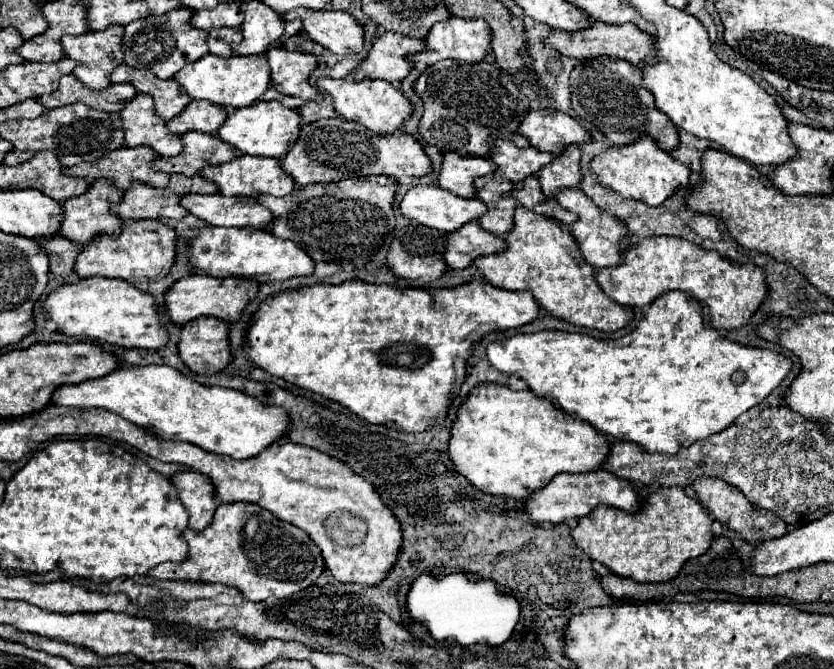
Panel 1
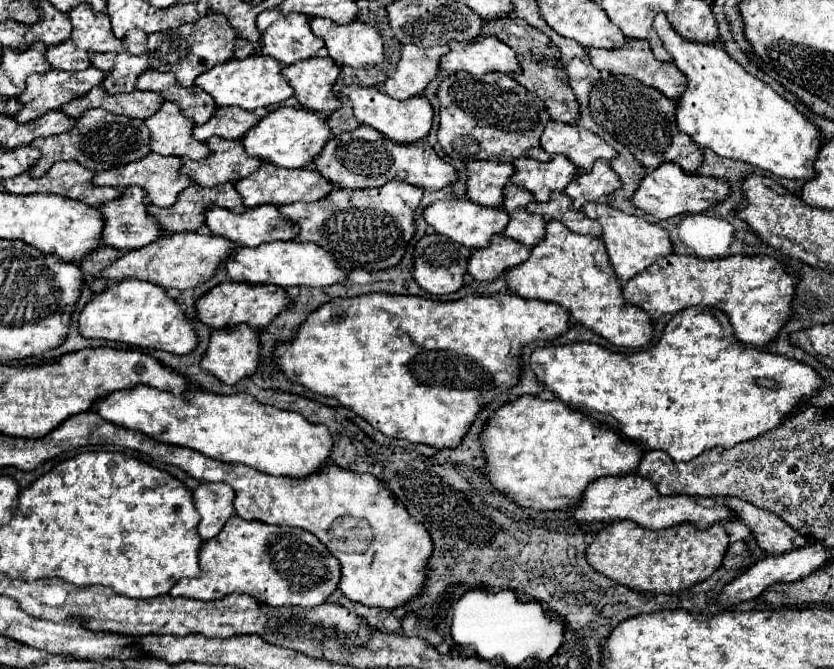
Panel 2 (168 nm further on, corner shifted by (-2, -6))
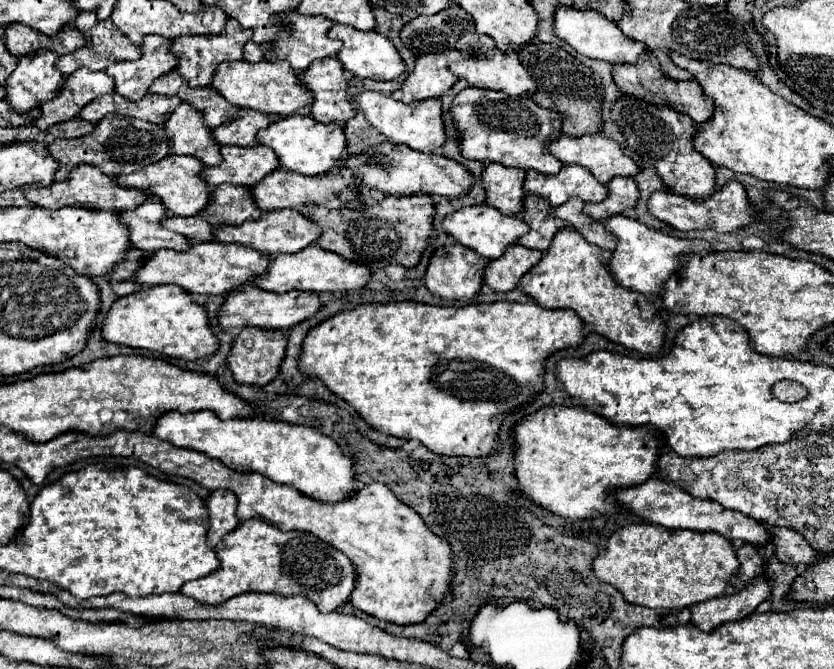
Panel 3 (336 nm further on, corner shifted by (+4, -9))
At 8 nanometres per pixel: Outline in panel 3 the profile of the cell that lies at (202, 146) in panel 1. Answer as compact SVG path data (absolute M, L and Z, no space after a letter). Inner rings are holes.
M256 144L250 148L242 146L222 146L222 164L220 166L204 166L200 174L210 188L220 184L238 184L238 186L254 186L268 172L278 168L276 154L272 148Z

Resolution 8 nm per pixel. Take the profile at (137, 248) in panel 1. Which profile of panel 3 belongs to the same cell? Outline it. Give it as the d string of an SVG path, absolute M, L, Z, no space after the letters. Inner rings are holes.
M198 242L184 252L176 250L156 250L154 256L146 258L144 264L134 272L134 282L140 286L156 284L176 284L190 294L226 294L240 288L248 280L266 272L268 256L242 246L242 244L224 244L224 242Z

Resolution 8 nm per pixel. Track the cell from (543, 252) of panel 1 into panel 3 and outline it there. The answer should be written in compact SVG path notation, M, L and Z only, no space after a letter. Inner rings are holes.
M562 228L552 238L540 262L520 278L522 290L544 308L570 308L596 334L640 354L656 354L664 340L664 322L644 294L624 288L608 270L608 250L592 246L574 228Z

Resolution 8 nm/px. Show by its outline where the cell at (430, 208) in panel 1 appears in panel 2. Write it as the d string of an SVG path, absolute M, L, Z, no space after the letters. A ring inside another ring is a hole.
M448 199L448 201L436 201L432 207L424 211L424 219L430 227L434 227L436 233L450 237L452 241L466 245L470 249L484 249L490 245L492 237L502 233L510 221L510 215L504 209L490 209L482 207L478 203L472 203L470 199Z

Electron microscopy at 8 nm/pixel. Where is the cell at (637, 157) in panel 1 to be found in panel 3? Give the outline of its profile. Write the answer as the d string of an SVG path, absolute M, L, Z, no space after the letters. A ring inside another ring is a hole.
M734 178L728 180L722 188L718 188L712 196L704 198L704 200L694 200L682 194L676 194L674 190L656 190L652 192L652 196L648 198L648 214L670 224L672 228L678 230L704 230L704 228L712 228L716 232L736 232L738 228L746 226L752 222L752 208L748 204L746 192L742 188L740 182L736 182Z

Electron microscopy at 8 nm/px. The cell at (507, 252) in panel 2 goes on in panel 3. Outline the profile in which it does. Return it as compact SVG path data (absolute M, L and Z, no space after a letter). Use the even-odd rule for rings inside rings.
M510 244L500 258L488 262L482 280L496 292L510 292L518 284L520 276L524 276L524 272L528 272L540 260L540 256L540 250Z

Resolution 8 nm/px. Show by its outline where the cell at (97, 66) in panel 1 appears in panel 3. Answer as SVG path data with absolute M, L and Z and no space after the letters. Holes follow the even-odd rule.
M144 36L140 48L142 56L138 60L122 60L106 68L114 78L116 92L128 100L140 100L158 76L168 74L176 66L176 56L170 54L170 40Z

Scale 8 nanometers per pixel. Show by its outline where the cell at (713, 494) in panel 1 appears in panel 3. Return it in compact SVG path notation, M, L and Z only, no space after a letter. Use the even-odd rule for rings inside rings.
M768 526L772 546L776 550L776 558L786 564L812 564L816 558L814 548L794 530L788 528L772 528Z

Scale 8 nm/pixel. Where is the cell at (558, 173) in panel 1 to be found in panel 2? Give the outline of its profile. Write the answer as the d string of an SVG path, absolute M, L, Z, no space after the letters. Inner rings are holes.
M596 161L592 171L580 171L578 177L568 185L566 193L574 199L574 209L580 211L582 205L590 201L604 201L602 197L614 195L616 189L622 187L618 173L610 167L608 161Z

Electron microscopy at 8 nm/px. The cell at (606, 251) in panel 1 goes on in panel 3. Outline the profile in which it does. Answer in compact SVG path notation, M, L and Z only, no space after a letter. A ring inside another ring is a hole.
M608 216L602 224L608 232L612 232L618 238L618 246L610 258L610 272L616 276L616 280L622 286L626 286L634 292L640 292L640 294L658 294L664 280L678 268L680 254L708 250L708 246L710 246L704 240L682 240L682 238L668 236L660 230L648 228L642 222L630 220L626 216Z

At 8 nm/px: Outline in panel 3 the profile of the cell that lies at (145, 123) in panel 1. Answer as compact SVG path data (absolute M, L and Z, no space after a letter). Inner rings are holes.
M182 102L162 128L170 140L170 154L190 154L206 166L220 164L220 146L212 140L210 130L202 124L202 114L190 104Z

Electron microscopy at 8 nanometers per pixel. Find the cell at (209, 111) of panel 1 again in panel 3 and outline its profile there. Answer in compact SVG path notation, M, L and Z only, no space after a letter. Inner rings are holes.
M240 110L238 116L232 122L220 124L212 130L212 138L224 146L224 144L236 144L236 146L254 146L256 144L256 132L260 128L266 128L270 124L268 114L252 112L252 110Z

